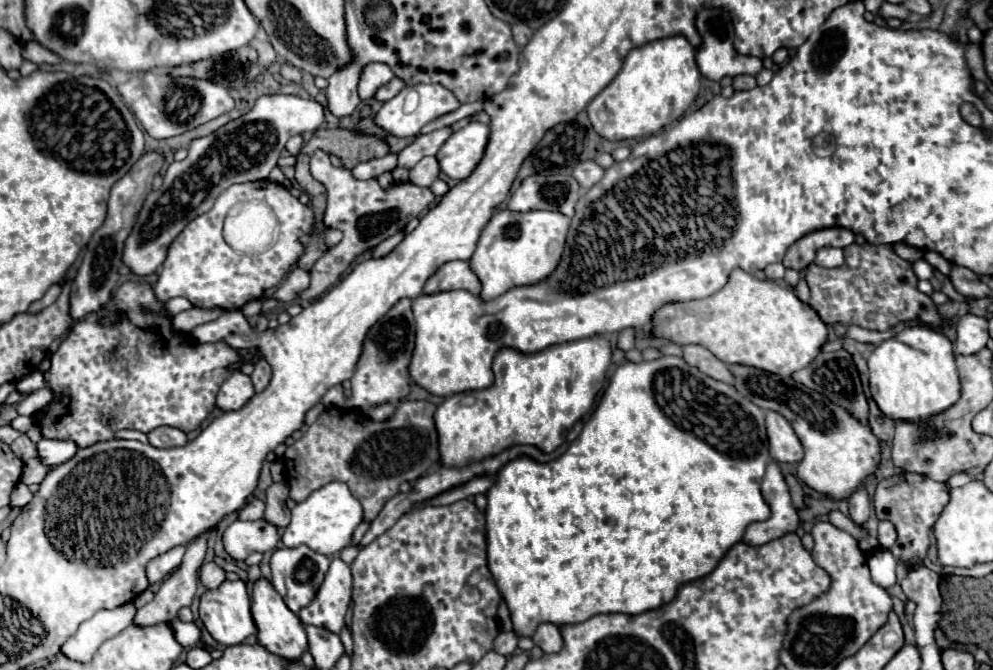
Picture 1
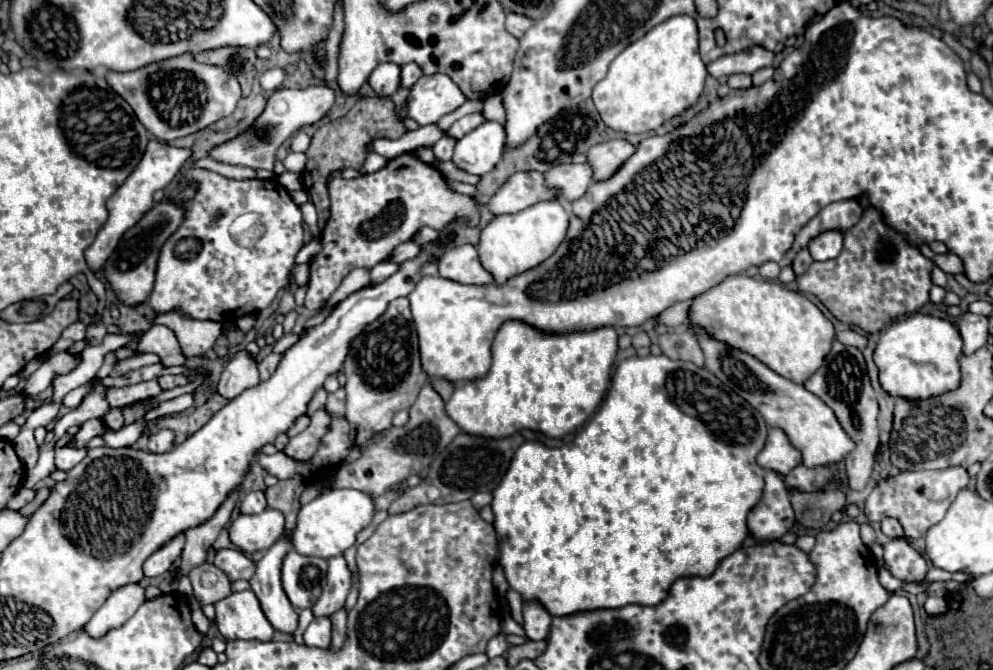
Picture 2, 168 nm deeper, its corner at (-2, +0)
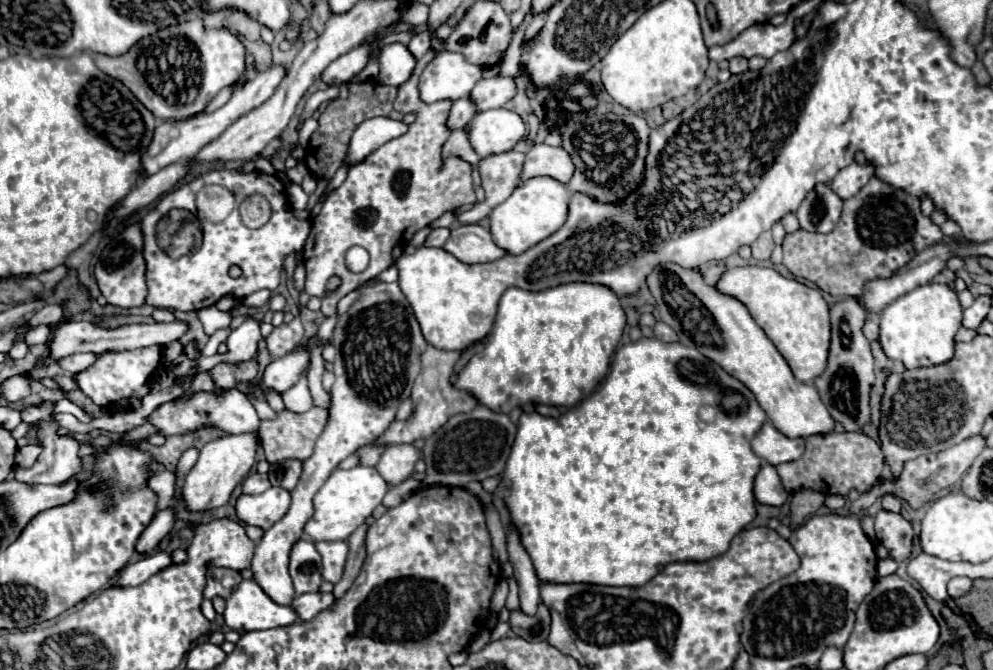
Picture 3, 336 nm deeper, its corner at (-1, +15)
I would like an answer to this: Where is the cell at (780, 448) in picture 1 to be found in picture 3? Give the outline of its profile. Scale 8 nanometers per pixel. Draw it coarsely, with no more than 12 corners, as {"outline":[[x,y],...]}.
{"outline":[[770,422],[752,450],[772,466],[800,458],[804,442],[786,438]]}

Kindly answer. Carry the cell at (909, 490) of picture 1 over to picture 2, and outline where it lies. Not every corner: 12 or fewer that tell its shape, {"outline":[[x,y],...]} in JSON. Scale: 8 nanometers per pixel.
{"outline":[[965,467],[899,473],[865,499],[923,537],[969,483]]}

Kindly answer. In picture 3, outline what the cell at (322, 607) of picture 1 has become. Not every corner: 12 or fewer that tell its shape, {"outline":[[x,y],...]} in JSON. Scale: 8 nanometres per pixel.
{"outline":[[316,542],[322,578],[340,582],[348,556],[346,542]]}

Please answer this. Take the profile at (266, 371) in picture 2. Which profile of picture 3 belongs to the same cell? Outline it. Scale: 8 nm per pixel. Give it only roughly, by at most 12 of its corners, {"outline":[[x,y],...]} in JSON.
{"outline":[[300,316],[266,338],[270,358],[292,352],[304,338]]}

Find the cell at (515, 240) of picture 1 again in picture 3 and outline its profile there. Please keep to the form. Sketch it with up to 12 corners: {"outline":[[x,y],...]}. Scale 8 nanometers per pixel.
{"outline":[[526,180],[490,212],[494,244],[514,256],[566,222],[570,190]]}

